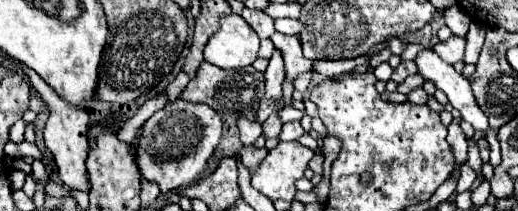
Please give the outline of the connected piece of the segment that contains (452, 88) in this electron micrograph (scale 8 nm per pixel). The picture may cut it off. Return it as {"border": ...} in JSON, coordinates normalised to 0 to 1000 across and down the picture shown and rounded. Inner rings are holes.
{"border":[[[819,232],[803,270],[803,308],[807,346],[819,374],[838,384],[842,412],[865,450],[873,507],[892,536],[892,573],[907,583],[915,621],[927,630],[927,649],[934,649],[942,621],[942,555],[934,545],[934,526],[927,526],[911,450],[907,384],[892,346],[880,346],[873,308],[857,299],[834,232]]]}

